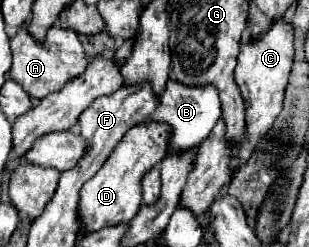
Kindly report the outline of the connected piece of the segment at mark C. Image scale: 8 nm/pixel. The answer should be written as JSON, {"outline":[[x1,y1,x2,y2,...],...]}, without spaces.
{"outline":[[277,20,269,32,261,34,259,40,255,42,245,40,241,44,239,62,235,68,235,82,245,102,247,142,255,146,255,150,257,150,259,140,269,132,277,114,283,108,283,92,287,86,291,64,293,64,293,28,285,24,283,20]]}

